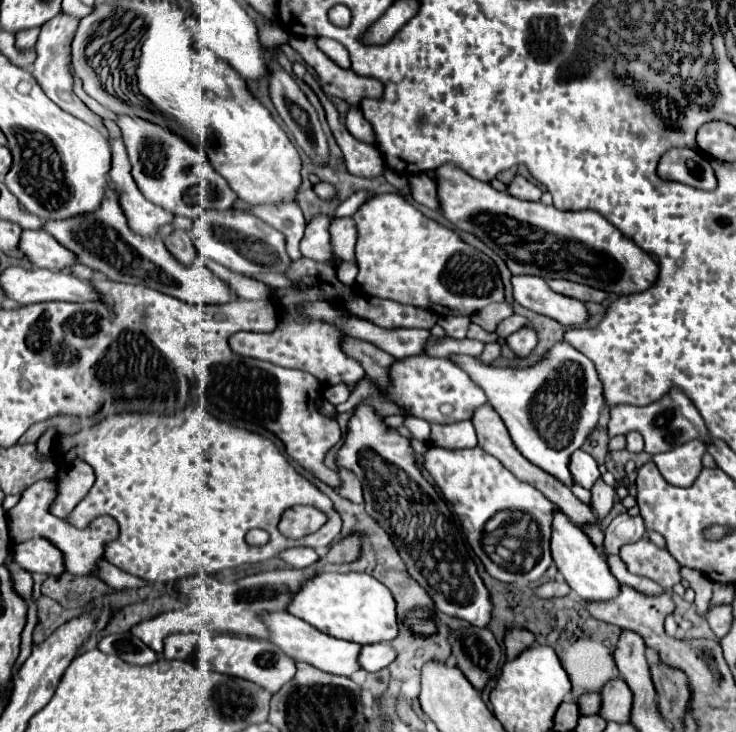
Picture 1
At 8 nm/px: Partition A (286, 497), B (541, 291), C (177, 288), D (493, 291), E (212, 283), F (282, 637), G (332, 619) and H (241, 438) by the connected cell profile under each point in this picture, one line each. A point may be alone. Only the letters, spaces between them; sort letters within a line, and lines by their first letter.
A H
B
C E
D
F
G

